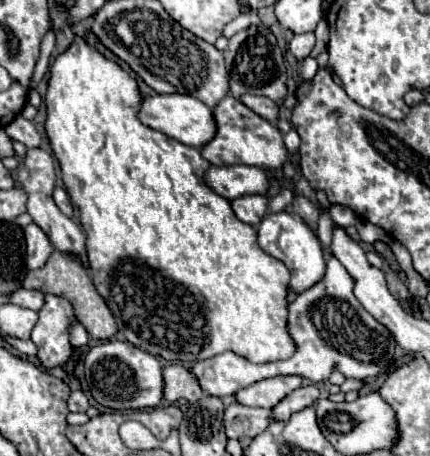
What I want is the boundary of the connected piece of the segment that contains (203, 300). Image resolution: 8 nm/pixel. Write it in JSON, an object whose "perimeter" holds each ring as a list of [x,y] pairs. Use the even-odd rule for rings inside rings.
{"perimeter":[[[76,37],[76,41],[56,57],[54,65],[50,67],[50,81],[48,81],[48,93],[46,93],[46,107],[48,107],[48,119],[46,119],[46,133],[52,145],[52,151],[60,163],[62,169],[62,181],[64,187],[72,199],[72,203],[78,203],[80,209],[80,221],[86,231],[86,251],[90,261],[90,277],[98,289],[98,293],[106,299],[106,305],[110,307],[118,327],[126,335],[126,339],[136,345],[138,349],[144,349],[152,355],[160,355],[166,361],[182,361],[182,363],[194,363],[200,359],[214,357],[216,353],[234,351],[236,355],[248,359],[250,363],[274,363],[280,359],[288,359],[296,351],[296,343],[290,337],[288,331],[288,281],[290,271],[288,267],[274,259],[272,255],[264,253],[260,245],[256,243],[256,229],[240,219],[236,219],[230,203],[216,195],[206,183],[204,183],[204,171],[210,167],[206,159],[202,159],[200,151],[196,147],[188,147],[164,133],[158,133],[138,121],[138,109],[140,109],[142,95],[138,91],[138,83],[114,61],[104,59],[98,51],[86,45],[84,39]]]}

